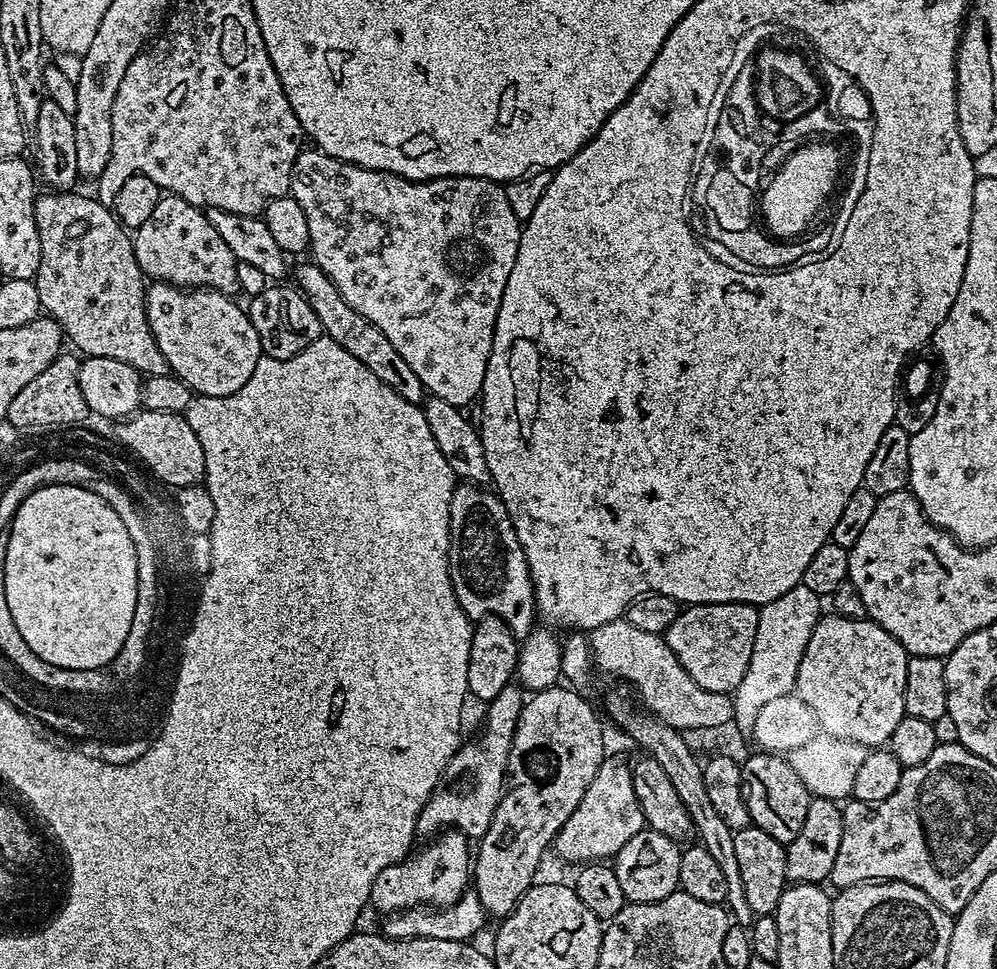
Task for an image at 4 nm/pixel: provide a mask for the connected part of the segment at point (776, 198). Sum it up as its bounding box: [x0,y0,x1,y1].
[758,140,840,240]

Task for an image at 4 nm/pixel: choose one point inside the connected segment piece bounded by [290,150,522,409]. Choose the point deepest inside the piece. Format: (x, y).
(426, 261)

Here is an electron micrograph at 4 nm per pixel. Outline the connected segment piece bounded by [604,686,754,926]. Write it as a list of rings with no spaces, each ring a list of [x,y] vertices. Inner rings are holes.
[[[616,686],[612,693],[604,700],[604,708],[608,716],[633,740],[644,747],[643,751],[653,756],[666,770],[666,778],[674,790],[678,790],[678,798],[682,798],[682,804],[692,819],[692,826],[699,844],[706,850],[710,850],[711,856],[718,862],[726,877],[726,907],[731,919],[737,925],[751,925],[754,917],[750,908],[750,901],[746,899],[746,889],[742,886],[742,873],[738,870],[738,857],[734,850],[734,830],[726,826],[726,818],[714,810],[714,802],[710,802],[710,794],[706,794],[706,782],[701,761],[696,761],[690,745],[684,741],[685,733],[679,728],[671,728],[666,722],[662,722],[654,713],[638,703],[637,697],[630,694],[624,686]]]

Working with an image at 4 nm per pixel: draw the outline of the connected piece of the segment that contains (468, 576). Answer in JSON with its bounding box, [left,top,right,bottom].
[448,482,538,642]

